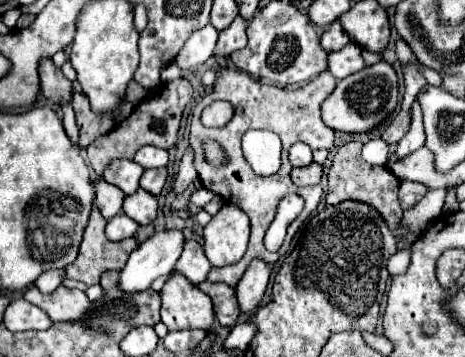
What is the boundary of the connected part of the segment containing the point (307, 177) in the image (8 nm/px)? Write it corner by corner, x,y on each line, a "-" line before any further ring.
314,162
310,166
292,170
292,182
296,186
314,186
314,184
320,184
320,178
322,178
322,166

